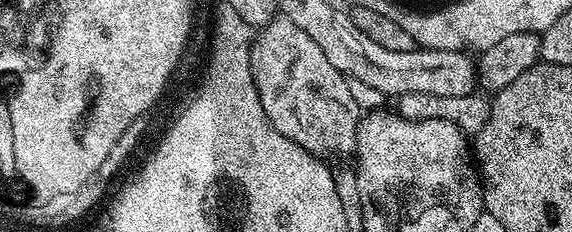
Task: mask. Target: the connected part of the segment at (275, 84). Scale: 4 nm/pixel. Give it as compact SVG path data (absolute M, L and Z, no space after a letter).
M294 22L274 24L274 28L267 29L256 49L254 49L254 75L258 79L260 102L268 110L268 118L274 128L284 138L296 142L305 152L313 156L327 158L326 156L346 156L358 147L358 121L360 119L360 106L356 98L352 98L350 80L332 62L328 62L324 50L304 34Z

